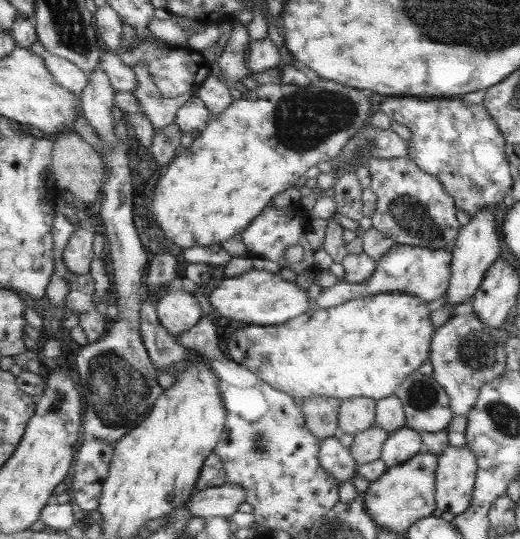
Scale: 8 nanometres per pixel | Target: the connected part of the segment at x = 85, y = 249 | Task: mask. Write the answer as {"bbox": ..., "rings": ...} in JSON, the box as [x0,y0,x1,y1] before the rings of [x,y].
{"bbox":[63,224,101,275],"rings":[[[100,224],[93,225],[88,231],[79,229],[67,242],[63,253],[64,263],[76,275],[88,275],[91,272],[94,253],[94,235],[101,230]]]}

